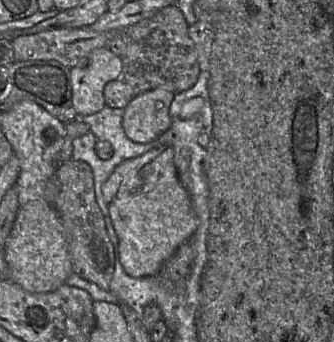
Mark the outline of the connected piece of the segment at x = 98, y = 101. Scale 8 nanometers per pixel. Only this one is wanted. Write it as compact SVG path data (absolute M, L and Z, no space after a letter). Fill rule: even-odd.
M107 48L91 52L85 68L70 69L72 103L77 116L95 114L105 106L105 85L122 76L123 60Z

